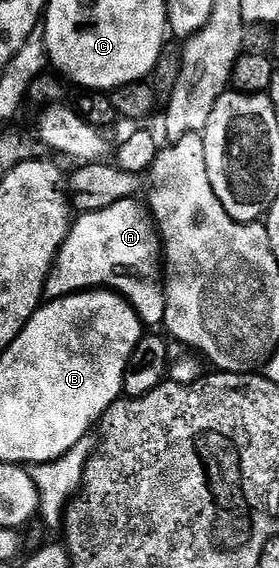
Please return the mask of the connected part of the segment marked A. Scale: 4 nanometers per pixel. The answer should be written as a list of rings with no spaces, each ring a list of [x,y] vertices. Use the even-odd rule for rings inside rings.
[[[135,199],[121,201],[104,210],[84,213],[74,218],[47,280],[48,298],[110,287],[115,291],[125,291],[127,300],[138,311],[144,326],[164,324],[167,291],[165,277],[161,272],[165,261],[163,243],[154,217],[138,203]]]

